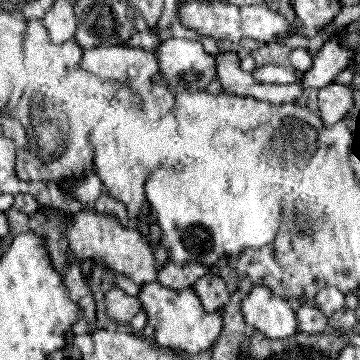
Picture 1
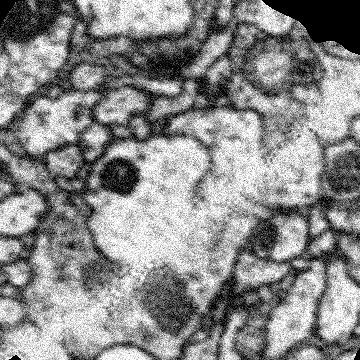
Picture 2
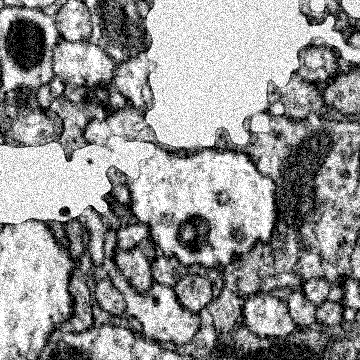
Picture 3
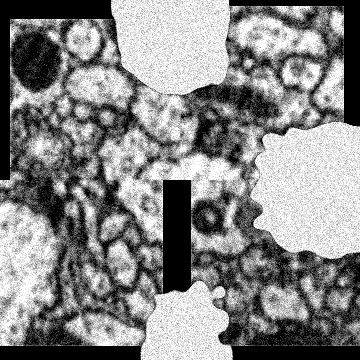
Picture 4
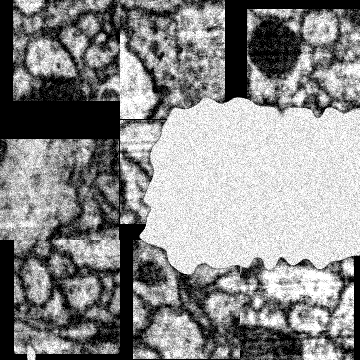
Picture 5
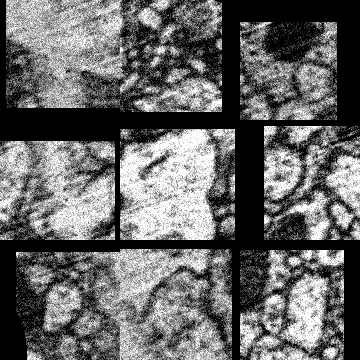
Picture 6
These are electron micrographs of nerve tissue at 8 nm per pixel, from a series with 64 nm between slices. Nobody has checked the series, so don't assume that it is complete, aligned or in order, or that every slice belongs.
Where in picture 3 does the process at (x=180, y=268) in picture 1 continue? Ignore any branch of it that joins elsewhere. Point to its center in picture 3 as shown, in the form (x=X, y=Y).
(x=169, y=272)

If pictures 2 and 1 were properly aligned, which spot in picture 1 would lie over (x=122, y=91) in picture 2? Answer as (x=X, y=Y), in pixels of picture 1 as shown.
(x=123, y=267)

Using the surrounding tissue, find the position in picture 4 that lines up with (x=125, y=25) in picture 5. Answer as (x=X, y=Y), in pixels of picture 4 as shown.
(x=244, y=153)

